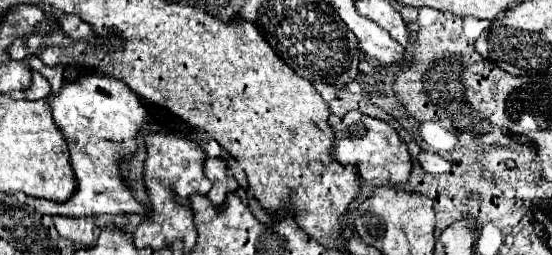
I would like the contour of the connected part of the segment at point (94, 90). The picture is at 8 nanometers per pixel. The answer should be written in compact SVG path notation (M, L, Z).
M88 74L88 76L82 76L80 80L76 80L72 84L64 82L60 94L56 94L56 96L50 98L50 106L52 106L52 116L54 116L56 124L62 128L64 136L68 138L70 164L72 164L72 168L76 172L78 190L76 190L76 196L72 196L72 200L68 200L68 204L56 204L56 202L46 202L46 200L38 200L38 198L28 198L26 200L28 206L32 206L40 214L48 214L48 216L60 214L60 216L70 216L70 218L90 218L90 216L100 216L100 214L110 214L110 216L142 214L142 216L150 216L150 210L124 184L124 180L122 180L122 168L120 168L122 162L124 162L124 158L130 160L132 156L136 156L136 150L138 150L138 144L136 144L138 132L150 120L150 114L144 108L140 96L134 94L124 82L120 82L116 78Z

